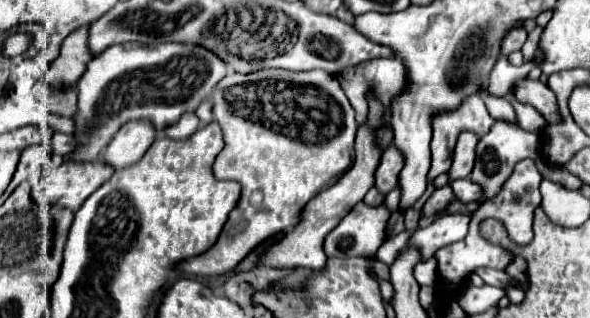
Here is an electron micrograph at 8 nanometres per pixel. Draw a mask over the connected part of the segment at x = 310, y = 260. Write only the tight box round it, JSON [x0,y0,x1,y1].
[258,99,384,271]

